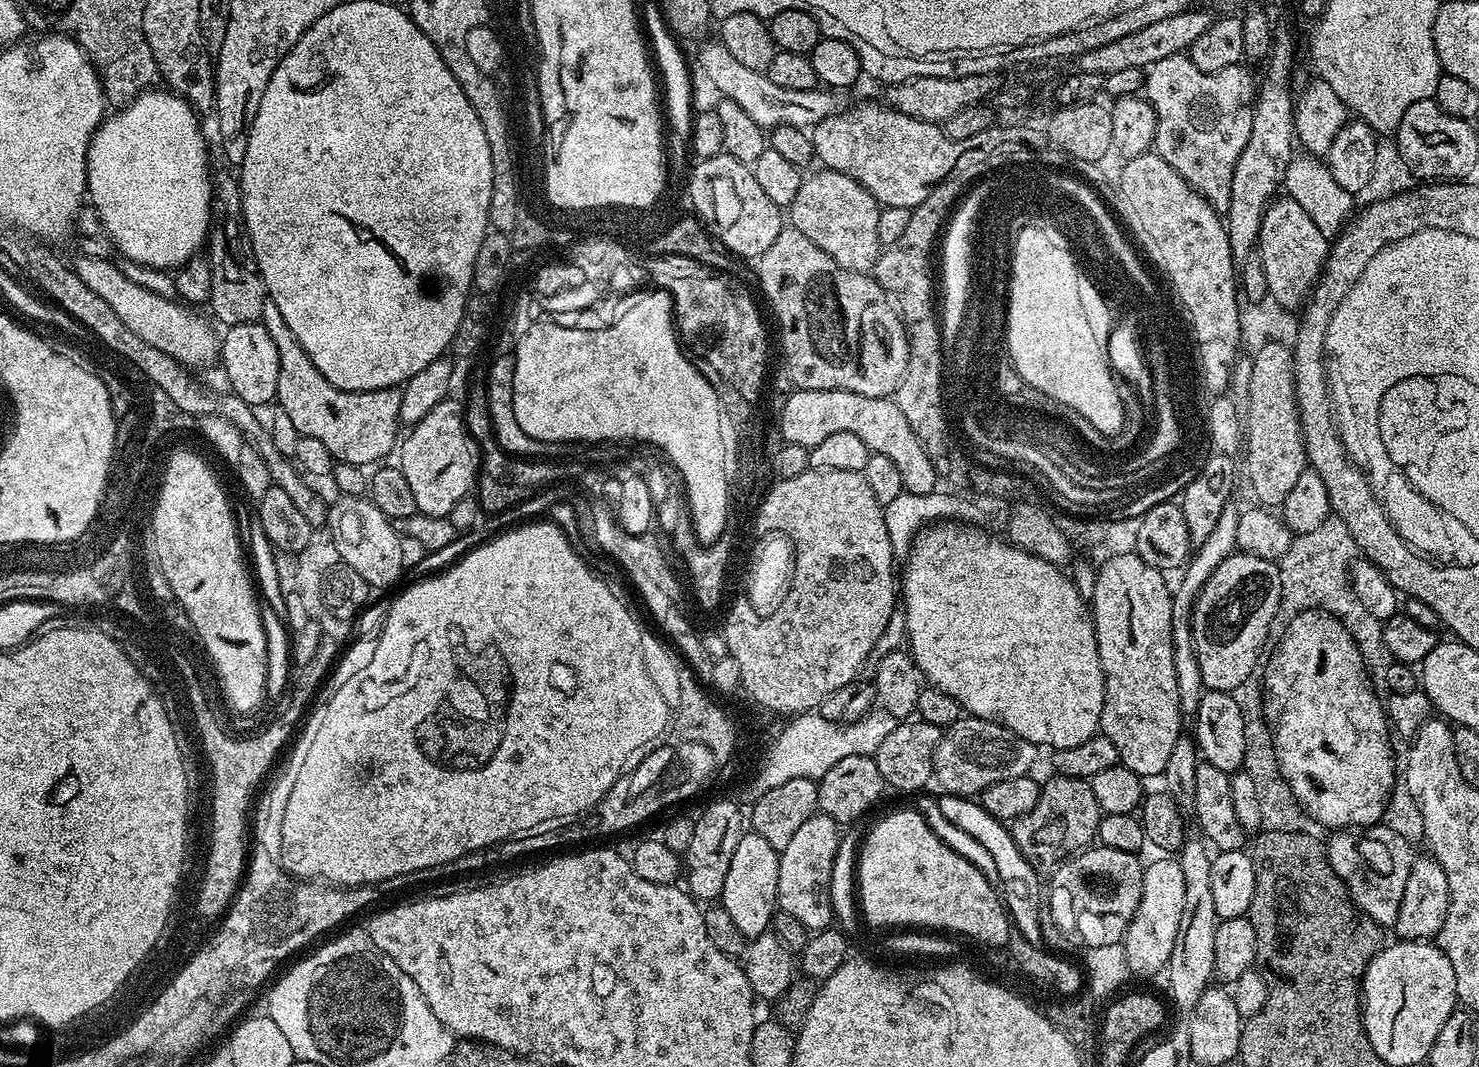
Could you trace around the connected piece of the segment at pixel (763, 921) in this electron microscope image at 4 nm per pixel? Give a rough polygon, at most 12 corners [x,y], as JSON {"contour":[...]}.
{"contour":[[745,831],[719,907],[745,938],[778,911],[780,853]]}

